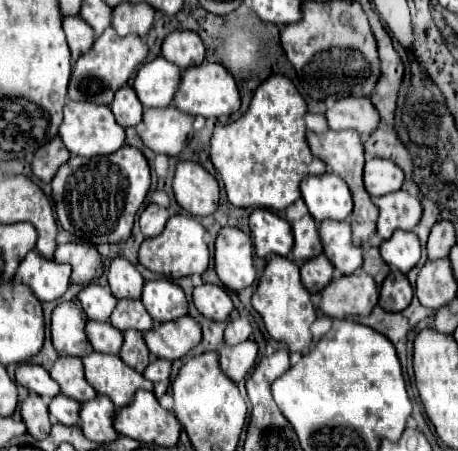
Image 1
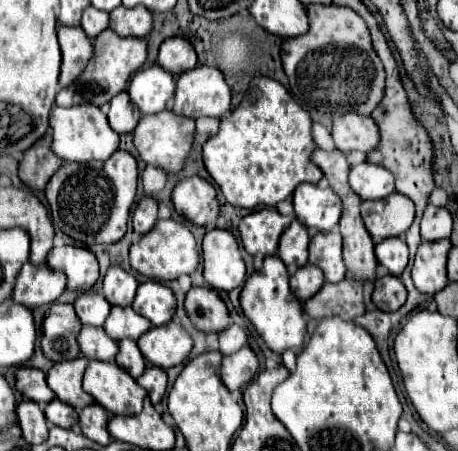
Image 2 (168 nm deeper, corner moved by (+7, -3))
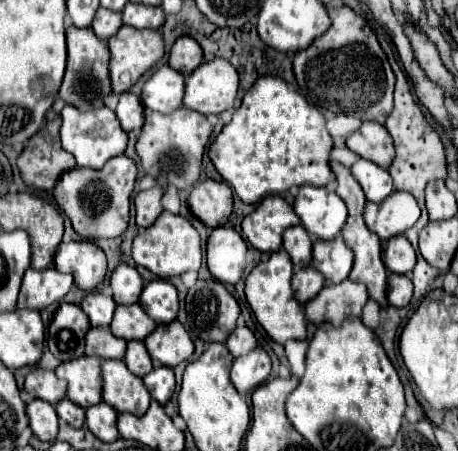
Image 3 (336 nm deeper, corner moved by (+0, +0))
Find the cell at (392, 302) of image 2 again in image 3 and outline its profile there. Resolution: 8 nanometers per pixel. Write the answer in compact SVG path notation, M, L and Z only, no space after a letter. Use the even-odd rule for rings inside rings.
M391 273L389 275L389 289L387 289L387 301L393 307L405 307L409 305L413 297L413 283L405 275Z

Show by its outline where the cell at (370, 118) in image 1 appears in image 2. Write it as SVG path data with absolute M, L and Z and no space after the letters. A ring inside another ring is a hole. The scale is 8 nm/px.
M356 112L334 116L332 138L340 152L372 152L380 142L380 132L370 116L360 116Z

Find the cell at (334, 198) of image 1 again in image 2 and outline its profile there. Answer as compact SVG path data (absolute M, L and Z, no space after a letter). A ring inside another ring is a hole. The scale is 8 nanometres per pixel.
M300 184L294 190L294 214L310 232L330 232L342 214L342 202L332 188Z

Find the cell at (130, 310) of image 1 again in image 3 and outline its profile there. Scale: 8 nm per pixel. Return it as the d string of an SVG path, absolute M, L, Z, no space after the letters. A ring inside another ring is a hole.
M119 305L115 315L113 315L113 323L111 323L111 331L121 337L121 339L139 339L143 341L153 329L157 327L157 323L137 305Z

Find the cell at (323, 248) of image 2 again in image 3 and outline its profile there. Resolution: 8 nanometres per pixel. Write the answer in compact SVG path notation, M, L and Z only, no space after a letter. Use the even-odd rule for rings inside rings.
M337 235L335 239L317 239L313 243L313 261L311 267L321 271L327 283L341 283L349 277L353 267L351 249L345 247L343 237Z

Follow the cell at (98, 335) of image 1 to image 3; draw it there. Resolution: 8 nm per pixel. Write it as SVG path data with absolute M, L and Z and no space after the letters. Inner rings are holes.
M91 327L87 333L87 355L97 355L103 359L121 359L125 355L125 343L123 339L115 337L109 327Z

